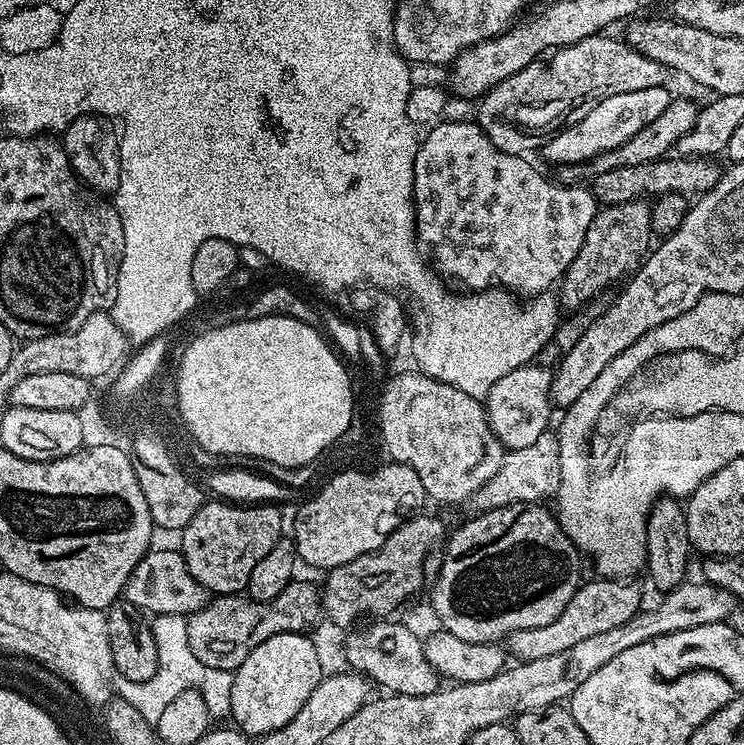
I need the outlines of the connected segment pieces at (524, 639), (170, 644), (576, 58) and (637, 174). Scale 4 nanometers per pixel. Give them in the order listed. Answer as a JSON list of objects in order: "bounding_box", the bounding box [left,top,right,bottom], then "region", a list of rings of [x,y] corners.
[{"bounding_box":[506,579,641,661],"region":[[[603,579],[581,583],[577,588],[574,598],[566,602],[559,614],[546,626],[534,626],[530,630],[511,632],[506,637],[506,648],[517,657],[517,661],[537,660],[550,658],[554,654],[562,654],[578,642],[586,642],[586,638],[594,638],[598,634],[606,634],[606,630],[614,630],[626,622],[630,622],[636,613],[641,611],[640,588],[636,582],[625,582],[623,579]]]},{"bounding_box":[114,614,232,724],"region":[[[157,614],[150,623],[158,651],[158,668],[147,682],[130,682],[129,679],[117,677],[114,688],[119,691],[117,692],[119,697],[130,702],[149,723],[154,724],[176,696],[182,694],[184,690],[196,689],[202,694],[210,716],[216,720],[222,717],[225,719],[230,714],[232,673],[206,666],[204,662],[198,660],[192,648],[190,626],[183,615]]]},{"bounding_box":[478,34,670,154],"region":[[[597,34],[577,44],[557,48],[543,62],[527,64],[525,68],[518,70],[518,74],[510,74],[510,78],[498,82],[498,86],[494,86],[489,92],[479,97],[478,123],[481,130],[490,138],[490,142],[498,146],[498,150],[532,154],[528,152],[534,151],[535,148],[536,151],[543,149],[555,133],[569,128],[571,124],[582,122],[582,118],[586,118],[586,114],[590,114],[590,110],[594,110],[598,102],[614,94],[630,94],[634,90],[663,88],[666,84],[664,79],[667,76],[670,76],[669,69],[654,62],[654,58],[646,58],[638,54],[629,48],[623,39],[611,40],[608,34]]]},{"bounding_box":[590,158,722,206],"region":[[[665,158],[642,166],[622,166],[614,170],[606,170],[606,174],[591,177],[590,191],[597,205],[600,206],[621,204],[622,202],[630,202],[641,198],[655,198],[667,192],[680,192],[684,196],[691,197],[692,192],[696,192],[695,194],[709,192],[720,181],[722,168],[721,165],[718,166],[716,163],[717,161],[712,158]]]}]

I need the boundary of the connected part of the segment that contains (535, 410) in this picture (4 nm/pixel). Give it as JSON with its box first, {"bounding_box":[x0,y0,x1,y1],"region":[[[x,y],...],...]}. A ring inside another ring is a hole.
{"bounding_box":[484,364,551,451],"region":[[[527,364],[520,368],[513,368],[509,374],[496,377],[489,383],[487,396],[484,396],[485,410],[488,415],[490,429],[504,449],[512,451],[523,447],[532,446],[540,434],[549,429],[551,403],[551,377],[545,369],[538,364]]]}

